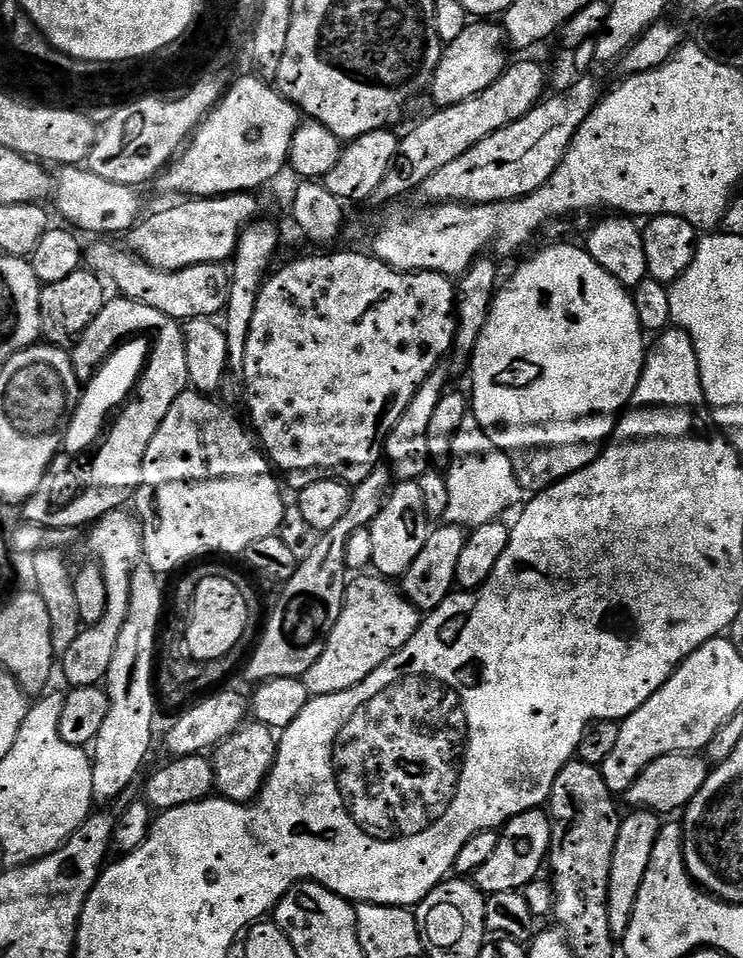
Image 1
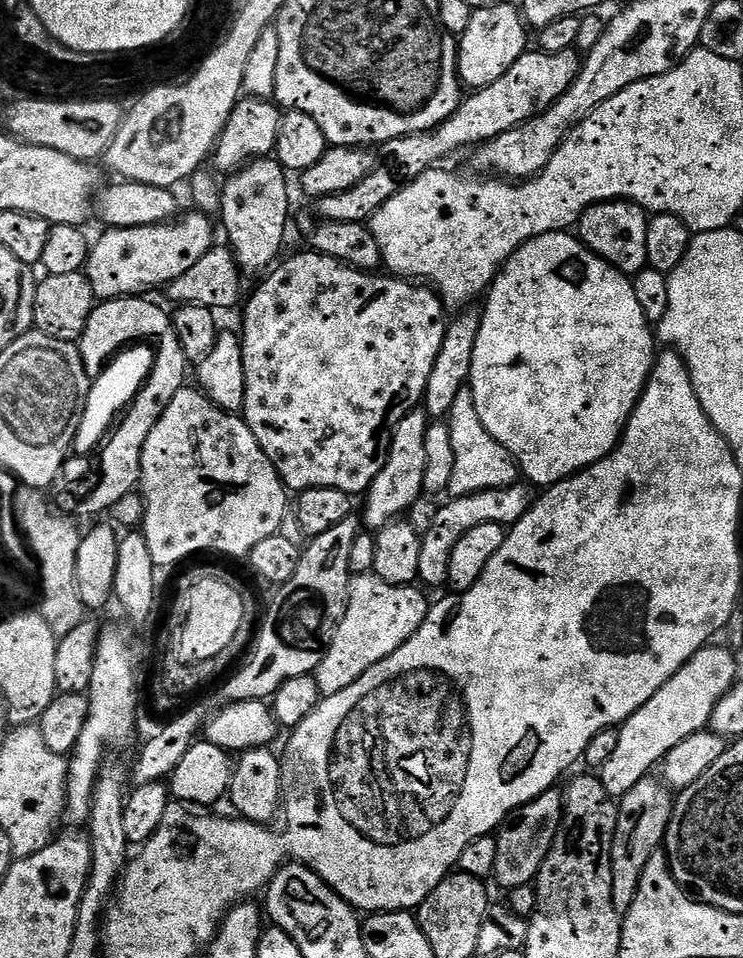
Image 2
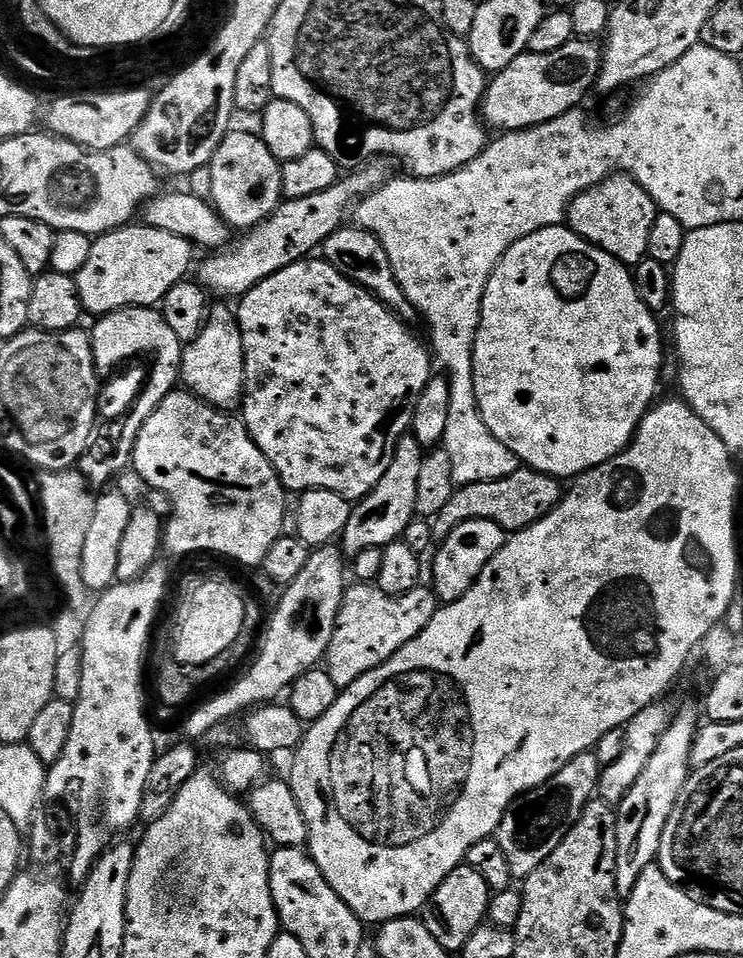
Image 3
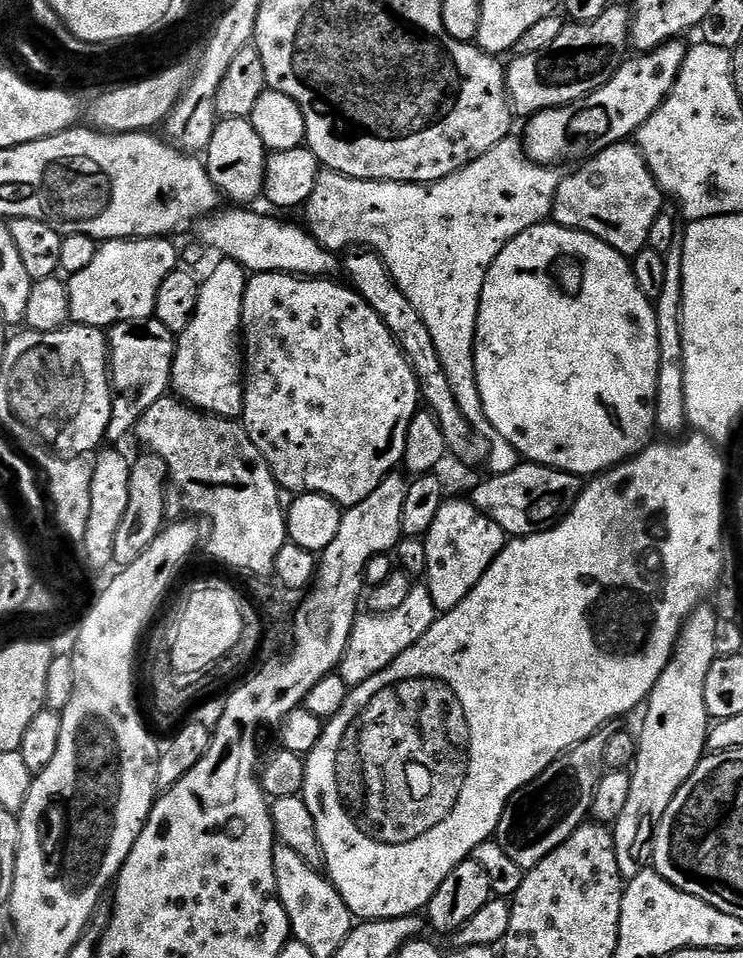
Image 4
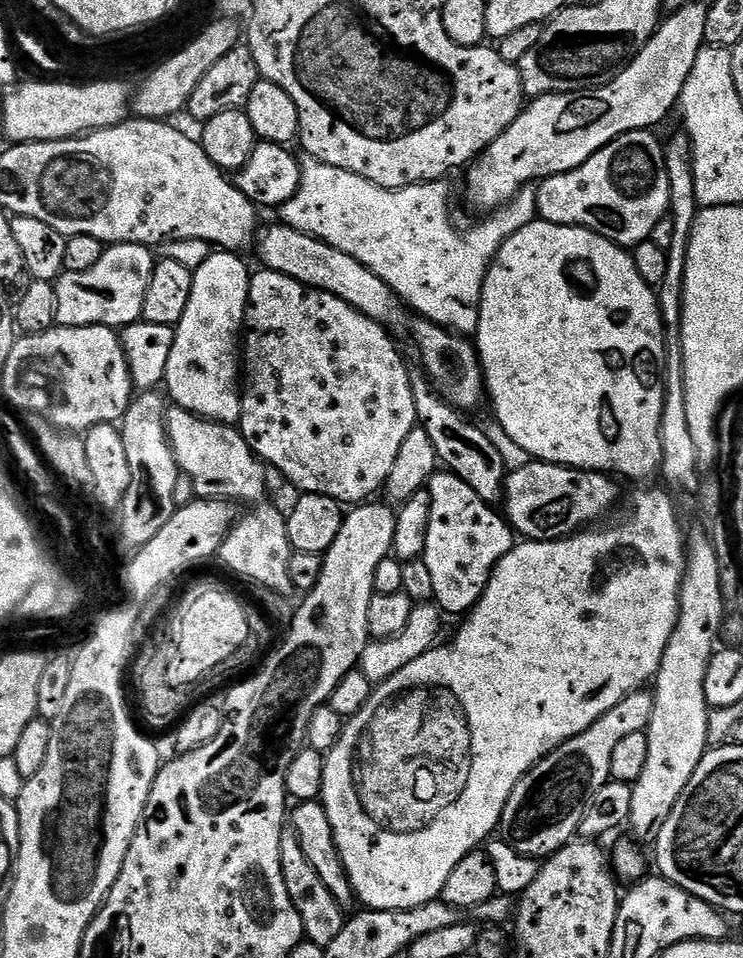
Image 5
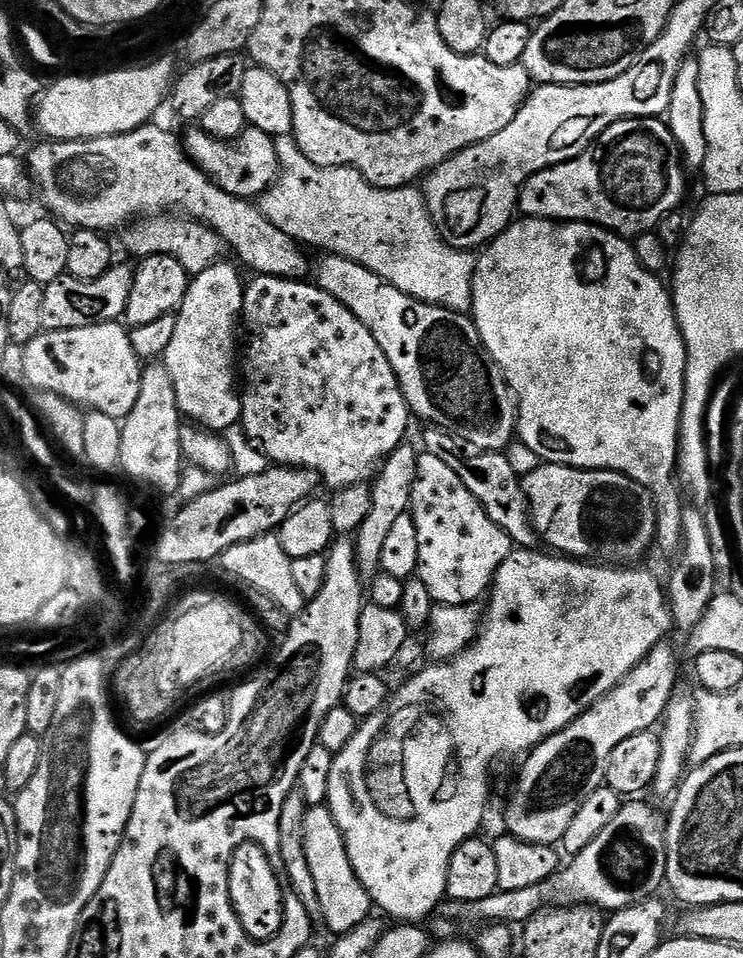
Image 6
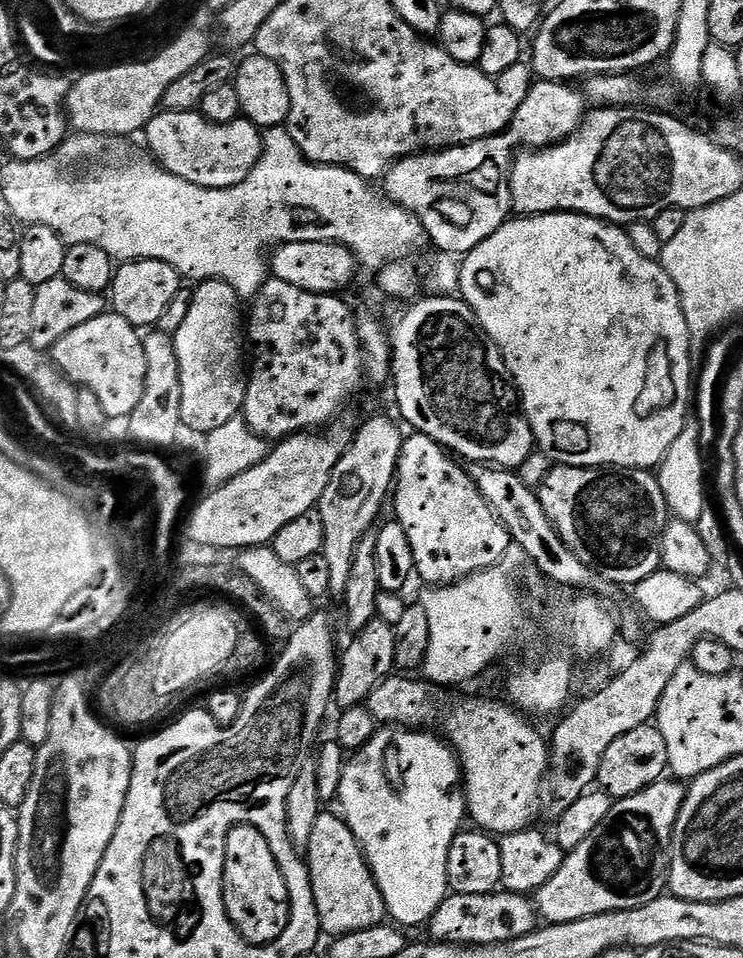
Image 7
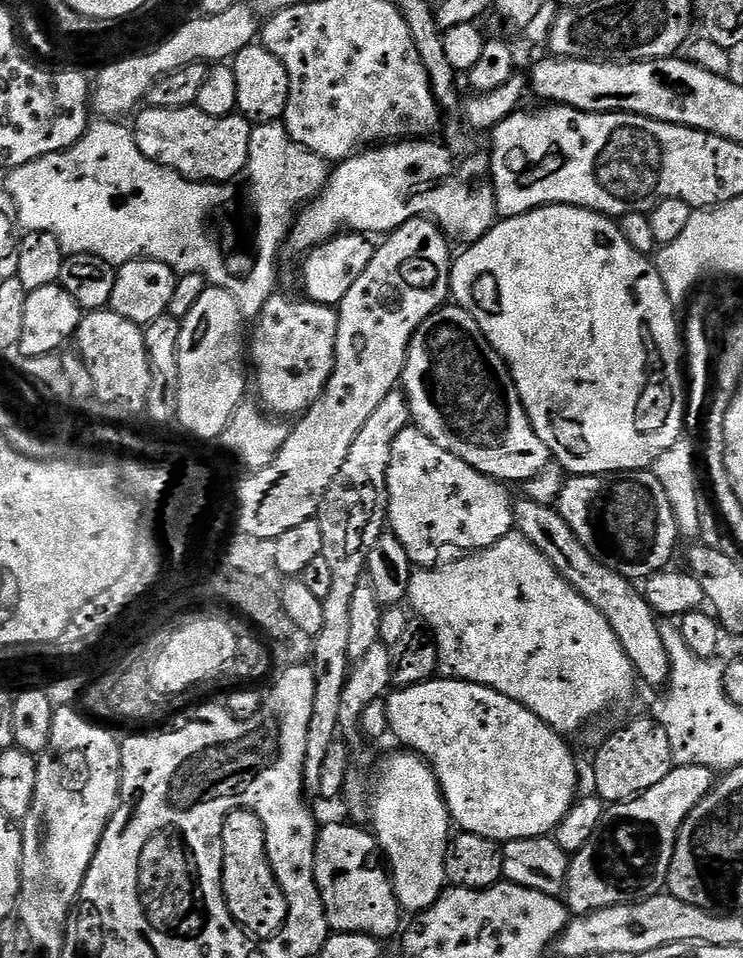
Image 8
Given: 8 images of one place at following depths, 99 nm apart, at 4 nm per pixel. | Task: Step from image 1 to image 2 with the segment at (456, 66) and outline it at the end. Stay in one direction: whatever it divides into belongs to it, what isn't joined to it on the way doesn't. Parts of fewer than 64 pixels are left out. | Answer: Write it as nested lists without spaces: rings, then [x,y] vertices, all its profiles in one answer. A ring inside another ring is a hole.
[[[493,2],[485,8],[473,11],[470,26],[458,37],[458,51],[456,61],[460,71],[460,83],[465,89],[475,90],[490,86],[490,82],[498,82],[522,54],[529,51],[529,25],[524,19],[524,13],[512,4]]]

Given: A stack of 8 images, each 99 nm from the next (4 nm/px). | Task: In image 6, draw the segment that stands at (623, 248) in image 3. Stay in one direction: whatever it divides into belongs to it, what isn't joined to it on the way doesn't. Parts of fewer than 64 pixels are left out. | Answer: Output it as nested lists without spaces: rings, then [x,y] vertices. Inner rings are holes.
[[[647,116],[614,122],[597,140],[592,141],[578,158],[562,162],[553,168],[536,172],[520,191],[519,211],[525,217],[557,222],[597,224],[617,236],[635,238],[653,231],[664,217],[677,211],[684,200],[684,163],[676,148],[674,134],[670,134],[663,119]]]

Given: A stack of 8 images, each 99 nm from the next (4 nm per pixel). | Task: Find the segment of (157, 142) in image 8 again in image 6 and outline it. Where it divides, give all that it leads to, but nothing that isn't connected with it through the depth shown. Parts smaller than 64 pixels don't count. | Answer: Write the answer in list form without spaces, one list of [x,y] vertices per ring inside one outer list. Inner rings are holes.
[[[198,126],[189,128],[192,129],[182,136],[185,154],[208,176],[209,180],[222,190],[226,190],[226,194],[259,198],[276,181],[280,159],[275,139],[270,134],[249,126],[235,140],[219,140],[206,134]]]

